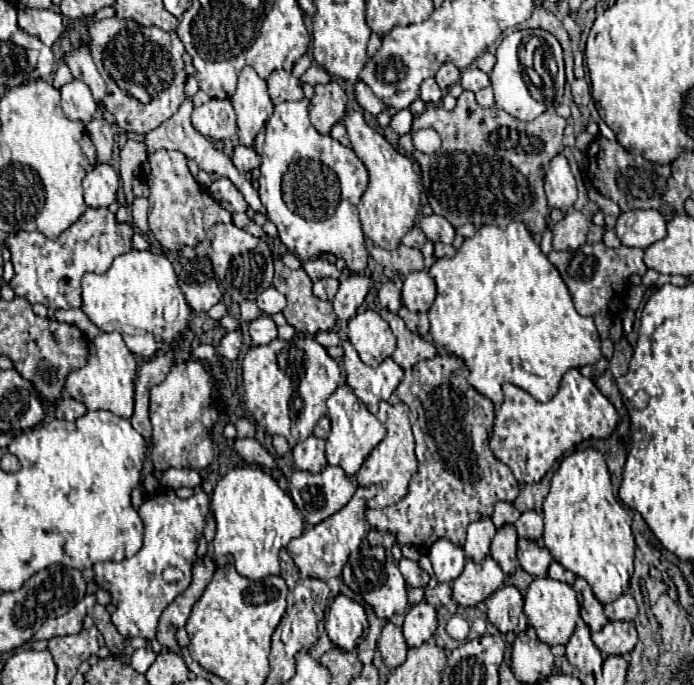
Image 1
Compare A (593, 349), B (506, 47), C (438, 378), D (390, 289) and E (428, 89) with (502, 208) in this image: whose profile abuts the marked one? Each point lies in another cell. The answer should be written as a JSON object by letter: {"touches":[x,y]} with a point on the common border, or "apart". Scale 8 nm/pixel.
{"A":{"touches":[507,225]},"B":{"touches":[519,118]},"C":"apart","D":"apart","E":{"touches":[434,104]}}

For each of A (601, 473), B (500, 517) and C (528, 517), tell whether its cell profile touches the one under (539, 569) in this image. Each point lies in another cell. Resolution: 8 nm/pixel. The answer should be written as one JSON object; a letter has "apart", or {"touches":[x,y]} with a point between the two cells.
{"A":{"touches":[550,552]},"B":"apart","C":{"touches":[527,538]}}

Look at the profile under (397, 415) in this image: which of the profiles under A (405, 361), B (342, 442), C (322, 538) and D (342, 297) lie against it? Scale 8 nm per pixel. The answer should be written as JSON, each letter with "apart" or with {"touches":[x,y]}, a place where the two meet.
{"A":"apart","B":{"touches":[375,447]},"C":{"touches":[368,486]},"D":"apart"}

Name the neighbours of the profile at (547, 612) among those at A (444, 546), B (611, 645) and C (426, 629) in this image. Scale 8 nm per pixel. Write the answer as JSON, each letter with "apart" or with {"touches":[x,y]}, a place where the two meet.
{"A":"apart","B":"apart","C":"apart"}

